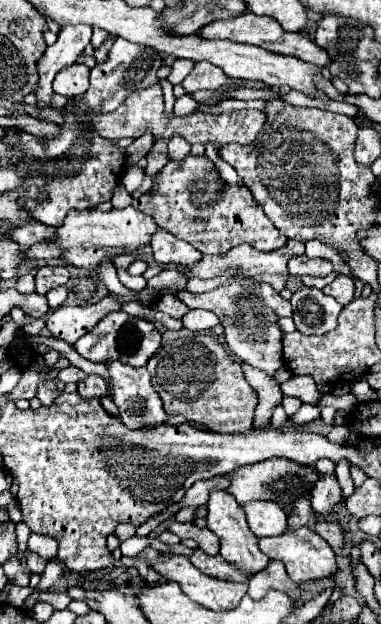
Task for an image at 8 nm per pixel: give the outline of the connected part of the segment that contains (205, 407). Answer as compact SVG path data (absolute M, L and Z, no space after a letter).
M214 335L180 337L160 347L146 367L168 415L184 415L190 423L204 425L216 433L246 433L252 429L258 395L244 379L242 361L232 359Z

